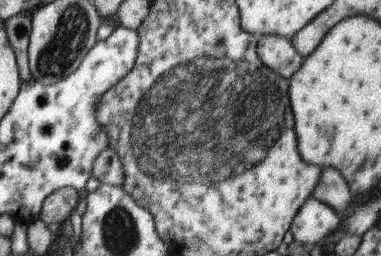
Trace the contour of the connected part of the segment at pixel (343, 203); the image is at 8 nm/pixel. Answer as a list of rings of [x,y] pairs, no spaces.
[[[333,168],[322,169],[319,185],[314,189],[313,197],[342,215],[353,201],[351,190],[344,177]]]

